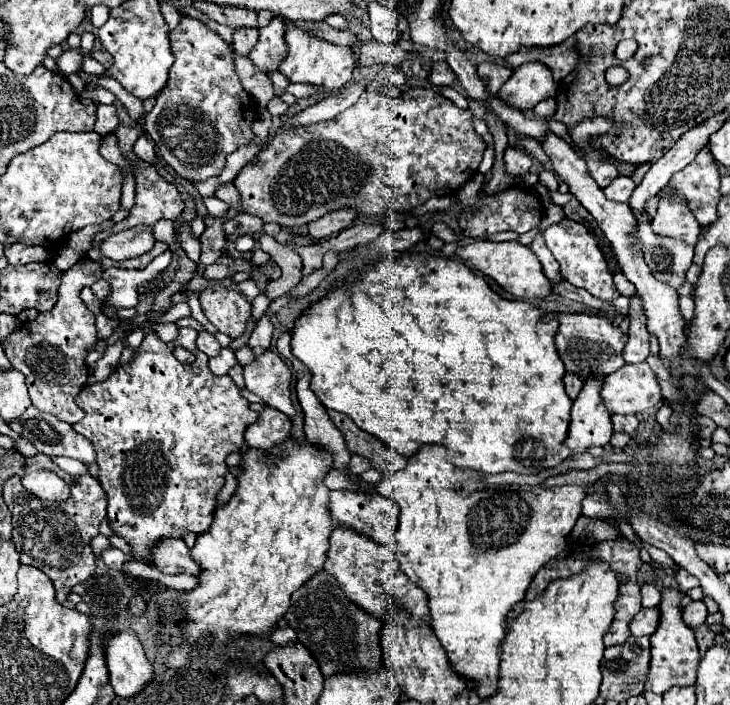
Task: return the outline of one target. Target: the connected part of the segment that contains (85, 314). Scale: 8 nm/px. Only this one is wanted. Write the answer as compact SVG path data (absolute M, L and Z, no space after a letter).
M82 258L62 276L58 290L58 302L50 312L38 314L36 320L22 324L4 340L4 352L12 368L26 376L32 404L46 414L60 418L62 422L76 424L84 418L84 412L76 406L74 398L88 380L88 368L84 358L96 344L96 320L94 314L80 300L80 292L102 278L102 266L90 258Z

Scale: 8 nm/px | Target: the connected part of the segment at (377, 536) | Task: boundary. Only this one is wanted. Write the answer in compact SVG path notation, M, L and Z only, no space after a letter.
M348 490L348 492L330 492L330 514L338 522L338 526L354 528L356 532L372 538L378 544L386 544L392 548L394 534L398 530L398 504L392 498L374 492Z

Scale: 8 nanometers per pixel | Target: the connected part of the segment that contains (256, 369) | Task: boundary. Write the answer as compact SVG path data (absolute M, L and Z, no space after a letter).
M264 352L256 356L250 364L244 366L246 388L262 398L264 404L294 416L294 408L290 402L290 368L284 360L274 352Z

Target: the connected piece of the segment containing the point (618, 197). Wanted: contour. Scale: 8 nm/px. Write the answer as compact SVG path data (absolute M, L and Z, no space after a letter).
M618 176L608 188L604 188L604 194L606 198L610 200L616 200L616 202L628 202L630 200L630 194L634 192L634 180L632 178L626 178L626 176Z

